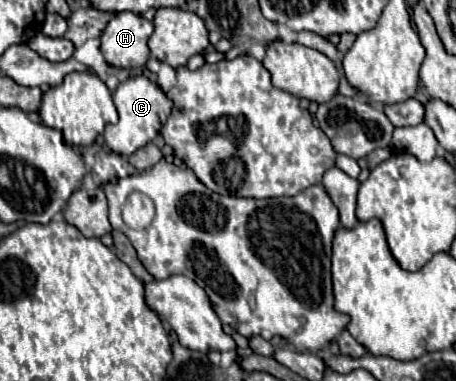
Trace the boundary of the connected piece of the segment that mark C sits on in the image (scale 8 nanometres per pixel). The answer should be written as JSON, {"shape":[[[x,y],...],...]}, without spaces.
{"shape":[[[134,76],[122,82],[114,92],[114,104],[118,108],[120,120],[114,126],[112,124],[106,126],[104,140],[112,152],[124,154],[124,156],[134,154],[138,148],[144,148],[148,142],[152,142],[172,110],[172,100],[154,82],[150,82],[144,76]]]}

